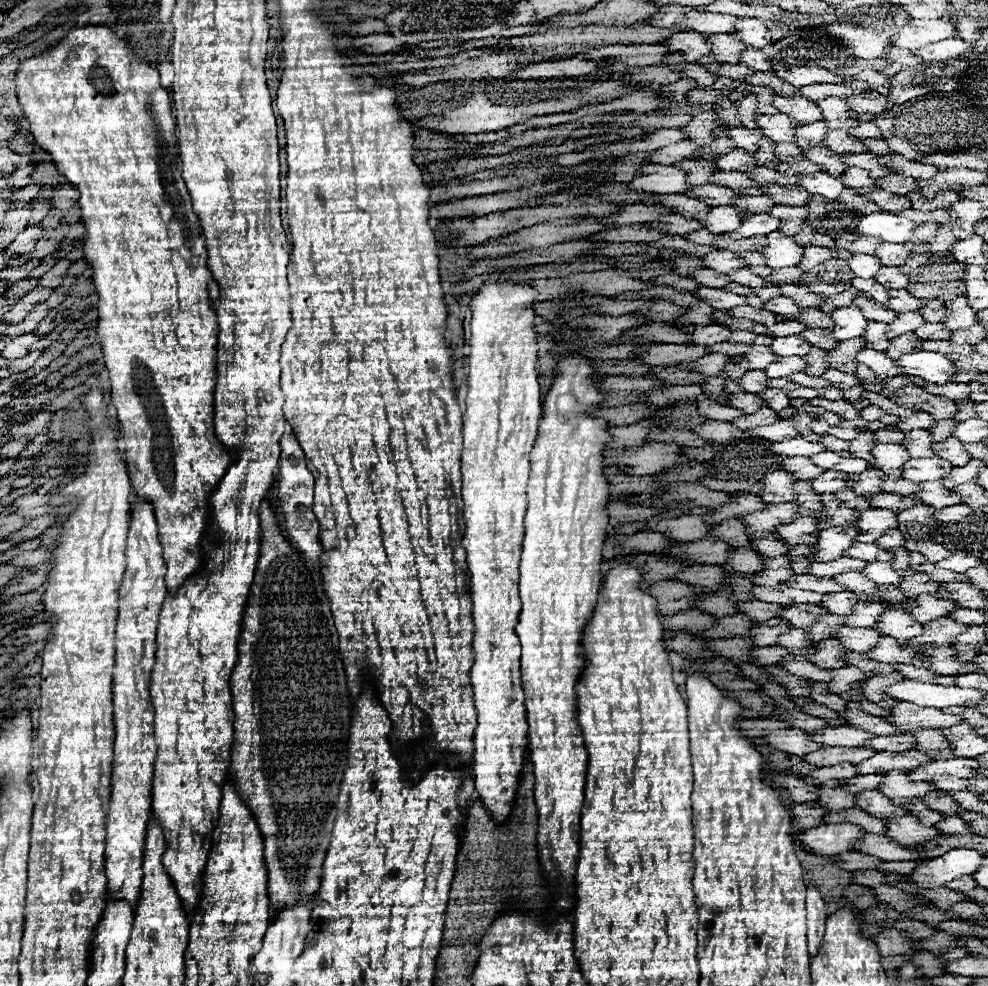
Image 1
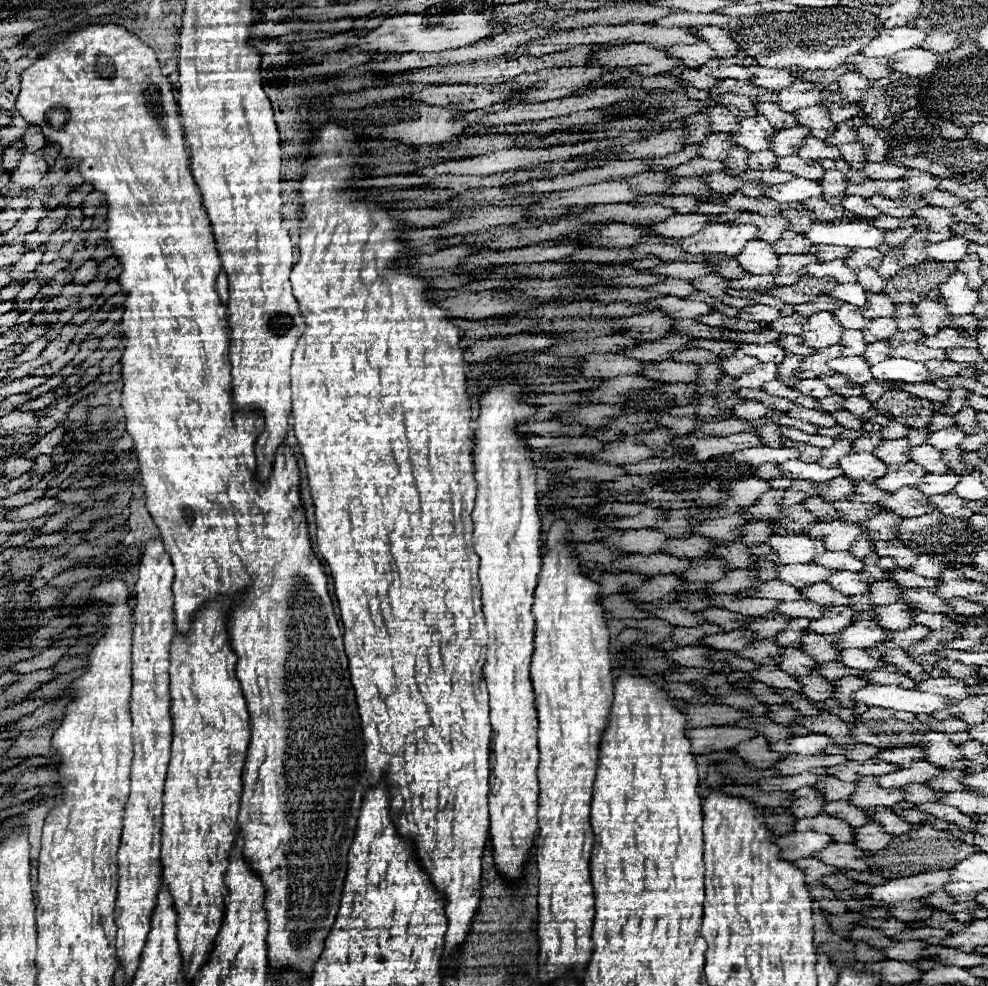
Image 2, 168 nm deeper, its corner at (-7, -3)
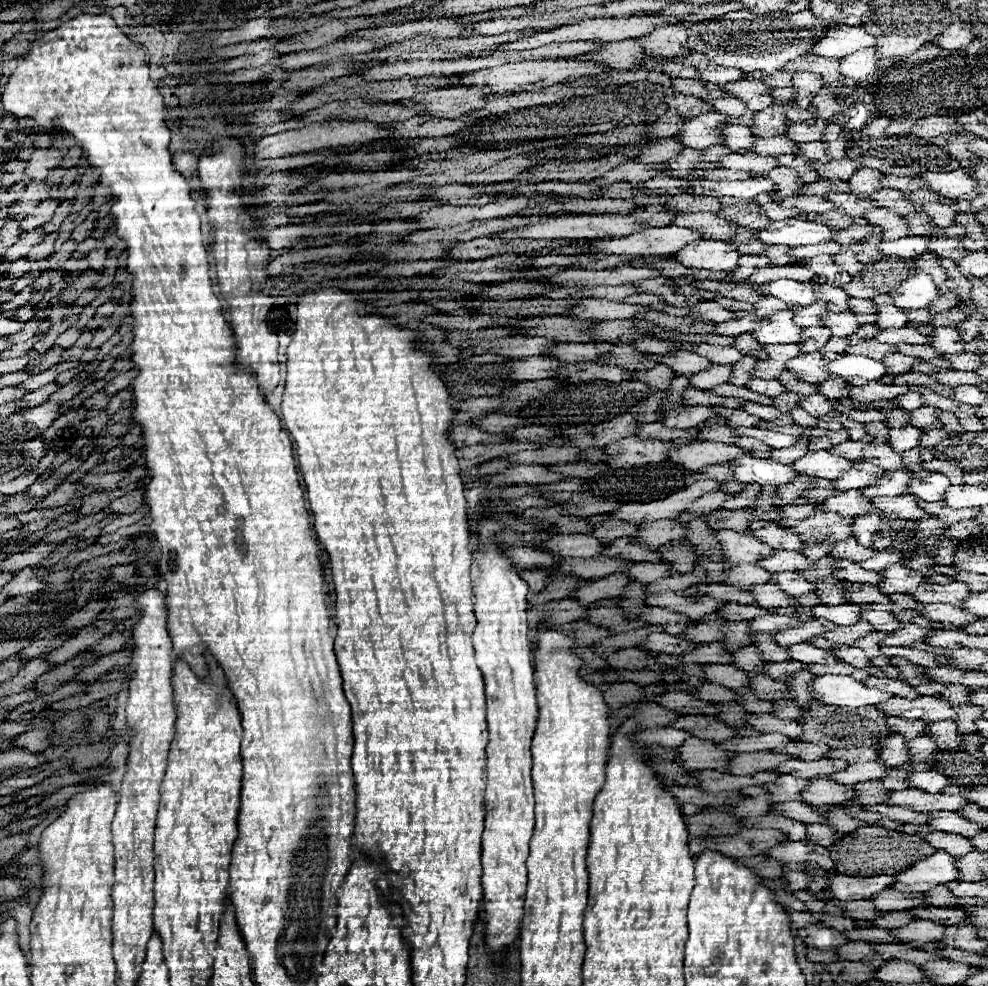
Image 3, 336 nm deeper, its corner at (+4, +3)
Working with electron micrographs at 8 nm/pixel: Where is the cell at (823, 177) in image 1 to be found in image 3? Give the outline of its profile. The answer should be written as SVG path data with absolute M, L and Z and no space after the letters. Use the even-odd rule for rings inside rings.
M750 178L750 180L692 180L690 182L692 192L704 194L704 196L736 196L736 198L756 198L762 192L772 192L776 186L768 178Z

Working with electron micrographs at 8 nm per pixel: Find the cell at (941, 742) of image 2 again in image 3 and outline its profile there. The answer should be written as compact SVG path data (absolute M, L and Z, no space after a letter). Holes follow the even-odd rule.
M892 734L888 736L888 740L884 740L884 744L878 746L878 760L888 764L890 768L898 768L904 766L910 760L910 752L908 752L908 742L904 740L902 734Z

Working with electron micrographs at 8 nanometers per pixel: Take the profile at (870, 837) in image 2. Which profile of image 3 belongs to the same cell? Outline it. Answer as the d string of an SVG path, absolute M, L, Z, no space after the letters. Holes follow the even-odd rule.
M810 824L806 842L814 842L814 844L830 848L836 840L840 840L840 836L842 834L838 830L834 830L832 826L828 826L828 824Z

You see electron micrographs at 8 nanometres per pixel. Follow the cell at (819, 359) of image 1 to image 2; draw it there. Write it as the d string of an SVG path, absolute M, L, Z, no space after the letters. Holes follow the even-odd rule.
M787 356L787 358L783 358L783 362L777 364L777 380L781 380L787 386L799 382L799 378L795 378L795 370L797 370L799 362L801 362L801 356Z

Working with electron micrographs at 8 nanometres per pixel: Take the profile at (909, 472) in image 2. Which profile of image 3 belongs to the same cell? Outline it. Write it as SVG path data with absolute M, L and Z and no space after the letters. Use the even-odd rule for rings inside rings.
M856 462L856 468L852 472L846 472L838 480L834 480L836 490L852 490L852 488L866 488L876 484L886 470L882 466L876 466L872 462Z

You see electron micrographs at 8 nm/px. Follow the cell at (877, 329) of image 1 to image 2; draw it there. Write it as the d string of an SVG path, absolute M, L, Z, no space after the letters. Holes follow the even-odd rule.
M845 330L839 344L841 344L841 356L859 356L865 352L867 346L861 330Z

